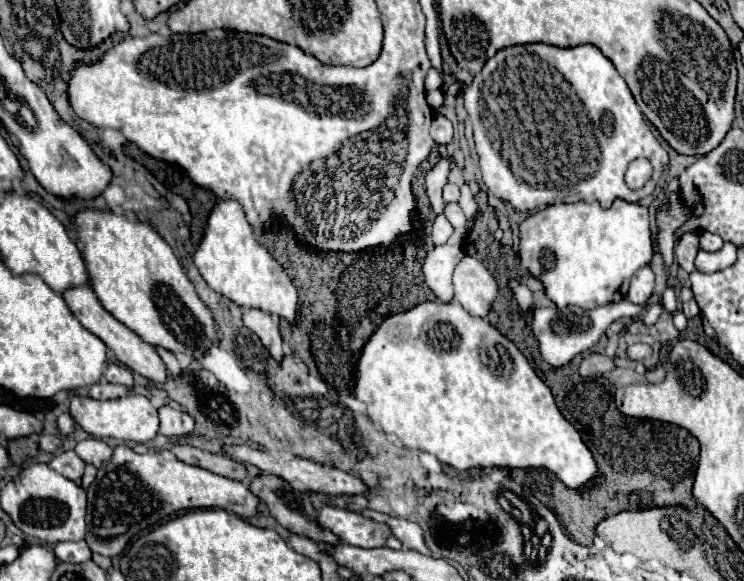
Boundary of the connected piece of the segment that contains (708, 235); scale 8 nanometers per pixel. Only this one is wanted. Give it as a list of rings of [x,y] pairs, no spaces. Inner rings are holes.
[[[700,232],[700,248],[702,250],[708,250],[708,252],[716,252],[720,250],[724,244],[724,240],[718,236],[718,234],[712,234],[712,232]]]

